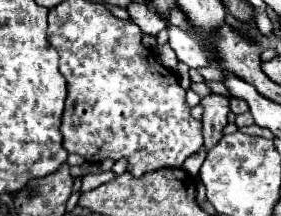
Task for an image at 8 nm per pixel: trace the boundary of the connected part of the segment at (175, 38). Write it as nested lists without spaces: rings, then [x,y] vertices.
[[[169,27],[169,43],[175,49],[179,61],[185,63],[189,69],[201,69],[209,65],[207,55],[199,47],[199,43],[193,37],[187,37],[185,33],[181,33],[181,29]]]

